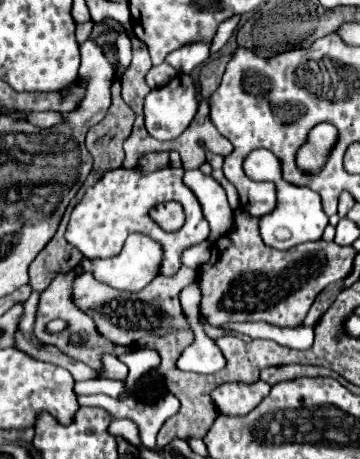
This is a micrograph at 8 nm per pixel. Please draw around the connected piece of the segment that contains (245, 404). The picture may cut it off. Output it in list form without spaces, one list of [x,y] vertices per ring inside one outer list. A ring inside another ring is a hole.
[[[264,381],[246,385],[246,383],[226,383],[216,387],[210,397],[220,415],[246,415],[252,411],[266,395],[270,385]]]

